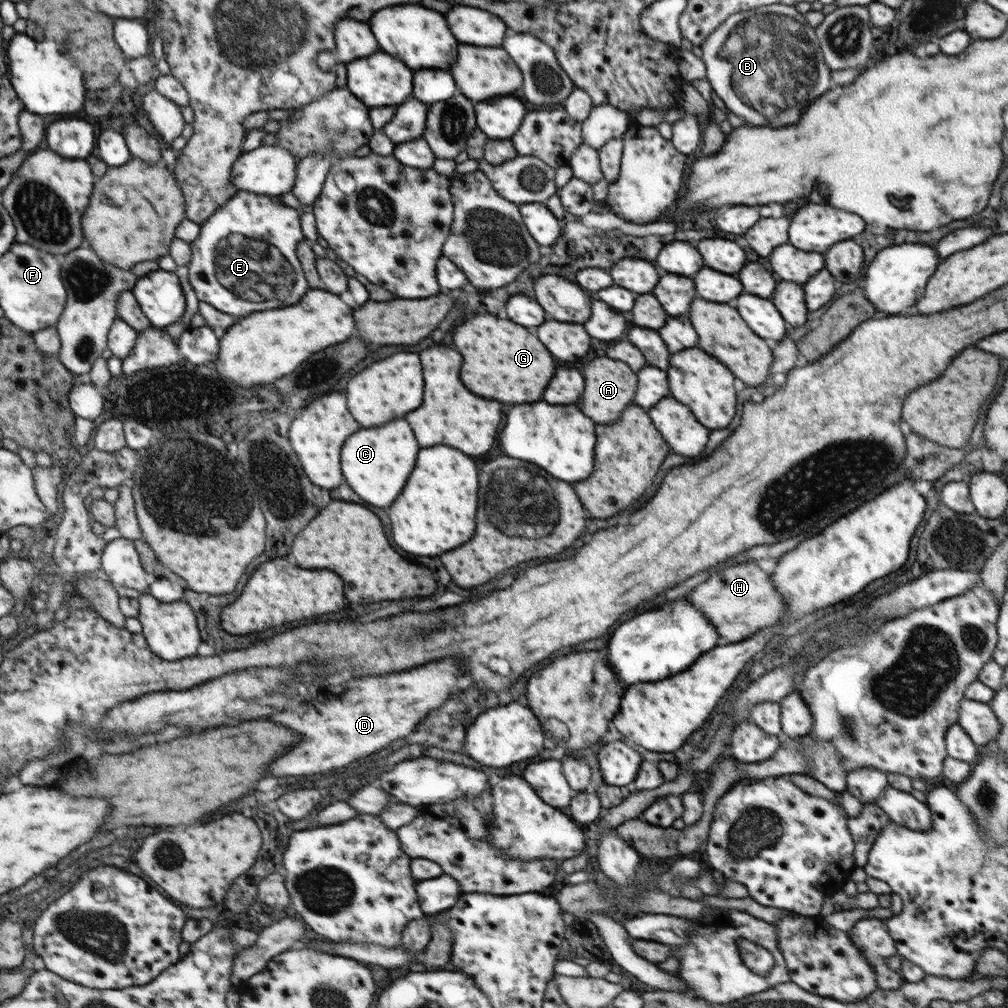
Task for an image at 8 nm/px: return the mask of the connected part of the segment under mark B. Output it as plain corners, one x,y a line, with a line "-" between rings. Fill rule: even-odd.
768,5
731,14
708,35
700,45
701,59
706,67
705,78
730,112
756,126
764,126
766,118
772,124
774,122
790,124
796,122
820,94
836,86
831,75
833,70
825,63
815,27
810,26
805,19
805,14
793,6

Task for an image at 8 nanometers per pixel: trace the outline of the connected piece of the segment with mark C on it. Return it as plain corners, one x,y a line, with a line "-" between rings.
392,420
378,428
364,428
352,434
342,448
342,472
350,488
368,504
386,508
402,492
418,454
418,444
406,420

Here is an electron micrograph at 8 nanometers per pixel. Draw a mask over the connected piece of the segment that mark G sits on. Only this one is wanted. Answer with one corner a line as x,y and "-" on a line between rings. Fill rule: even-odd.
492,314
474,316
470,322
456,328
454,346
464,356
460,372
464,386
482,398
492,398
506,404
542,400
542,392
556,370
554,358
534,334
520,324
500,320

